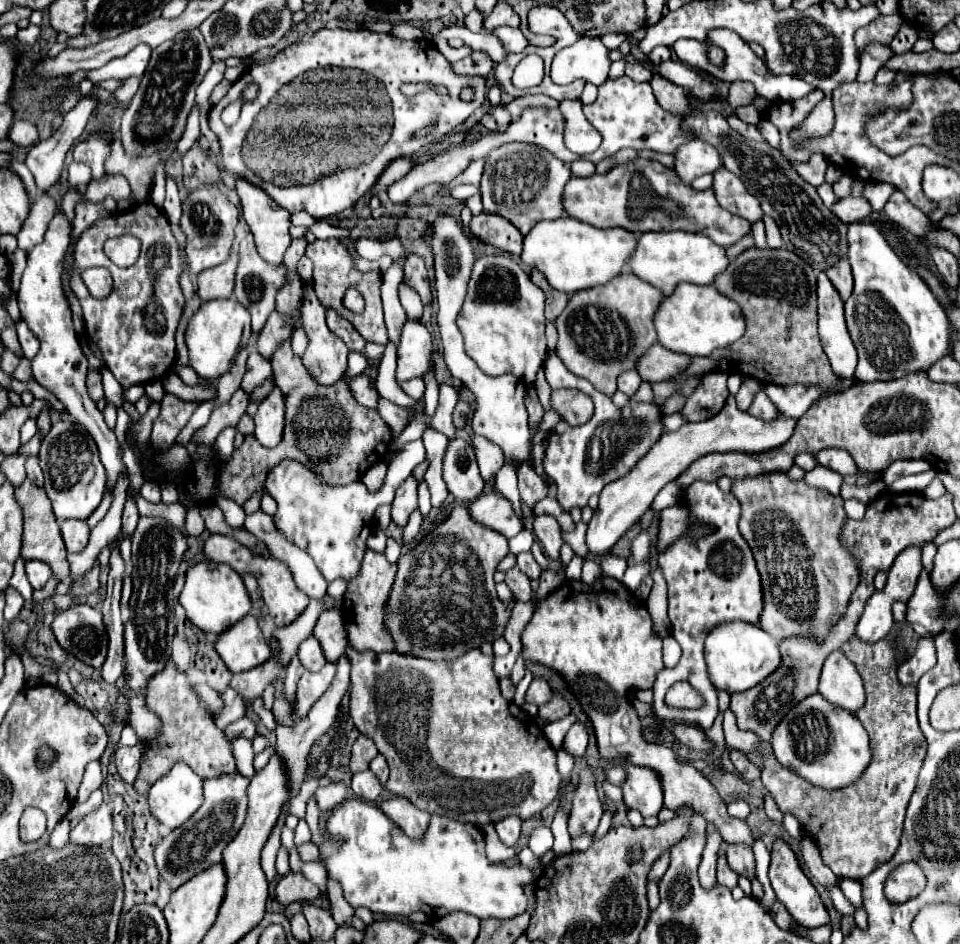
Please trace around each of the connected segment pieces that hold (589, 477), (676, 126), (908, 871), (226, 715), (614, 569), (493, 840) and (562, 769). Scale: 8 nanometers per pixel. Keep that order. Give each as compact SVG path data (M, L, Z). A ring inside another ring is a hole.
M548 352L546 362L546 378L550 388L572 388L588 394L594 400L594 418L590 418L584 426L570 426L560 420L556 428L548 434L546 452L544 452L544 472L558 486L558 502L568 512L574 506L584 506L592 494L600 494L602 488L626 472L634 468L634 464L650 450L654 442L660 440L664 432L662 410L656 402L636 402L630 400L624 408L616 408L610 396L594 390L590 382L570 374L570 370L562 364L556 352Z
M628 76L608 78L602 86L598 86L596 102L584 106L584 114L588 122L600 132L602 144L594 154L584 156L586 160L598 164L604 158L614 156L622 148L636 150L654 150L664 154L674 154L682 144L694 140L694 132L682 128L682 116L666 112L654 98L648 82L634 82Z
M914 862L898 866L898 870L894 870L886 880L886 896L890 898L890 902L906 902L912 896L918 896L922 888L924 874Z
M226 688L220 694L220 698L222 698L224 706L222 706L222 710L218 714L208 708L208 712L210 712L210 716L212 716L212 720L214 720L216 726L220 726L220 728L222 726L228 726L230 722L240 720L246 714L246 706L242 706L242 698L238 698L238 694L234 694L234 690Z
M610 554L600 558L600 566L602 566L602 574L622 580L624 572L626 572L626 562L622 562L622 558L610 558Z
M492 824L484 826L482 832L484 832L484 840L486 840L486 854L488 854L490 862L500 864L500 862L506 862L506 860L514 858L514 848L508 848L506 844L498 842L498 834L496 834L496 830L494 830Z
M562 748L556 750L557 767L562 777L561 794L564 795L567 784L570 783L571 772L574 766L574 758L565 753Z

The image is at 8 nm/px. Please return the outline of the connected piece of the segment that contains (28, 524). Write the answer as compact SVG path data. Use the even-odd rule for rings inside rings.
M28 478L16 488L16 502L20 504L24 512L24 540L22 540L22 556L26 560L42 560L52 566L52 572L56 578L68 578L68 560L66 560L66 548L60 534L60 524L52 512L50 500L46 498L46 492L30 482Z

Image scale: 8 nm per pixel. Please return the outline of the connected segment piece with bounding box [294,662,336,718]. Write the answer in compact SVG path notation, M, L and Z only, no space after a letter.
M328 662L316 674L306 670L300 676L298 688L296 688L296 700L294 700L294 712L296 712L298 718L306 718L308 716L308 710L330 688L334 676L336 676L336 664L332 664L332 662Z

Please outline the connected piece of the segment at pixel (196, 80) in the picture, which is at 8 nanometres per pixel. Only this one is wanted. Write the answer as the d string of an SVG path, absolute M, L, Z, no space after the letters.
M190 28L184 30L180 34L176 34L172 40L160 44L158 48L152 50L152 58L150 64L140 80L140 88L134 94L128 110L122 116L122 126L120 126L120 140L126 148L128 154L154 154L158 152L158 148L166 146L170 140L178 140L184 132L186 126L186 118L194 106L194 98L196 98L196 88L202 82L204 74L210 70L212 66L212 56L210 50L204 42L204 36L200 32L200 28Z

